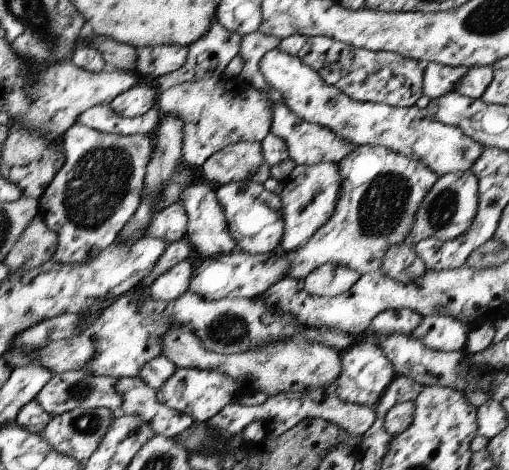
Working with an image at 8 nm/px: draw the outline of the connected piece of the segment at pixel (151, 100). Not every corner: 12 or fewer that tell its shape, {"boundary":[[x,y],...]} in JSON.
{"boundary":[[136,83],[110,103],[122,117],[144,115],[157,103],[155,83]]}

